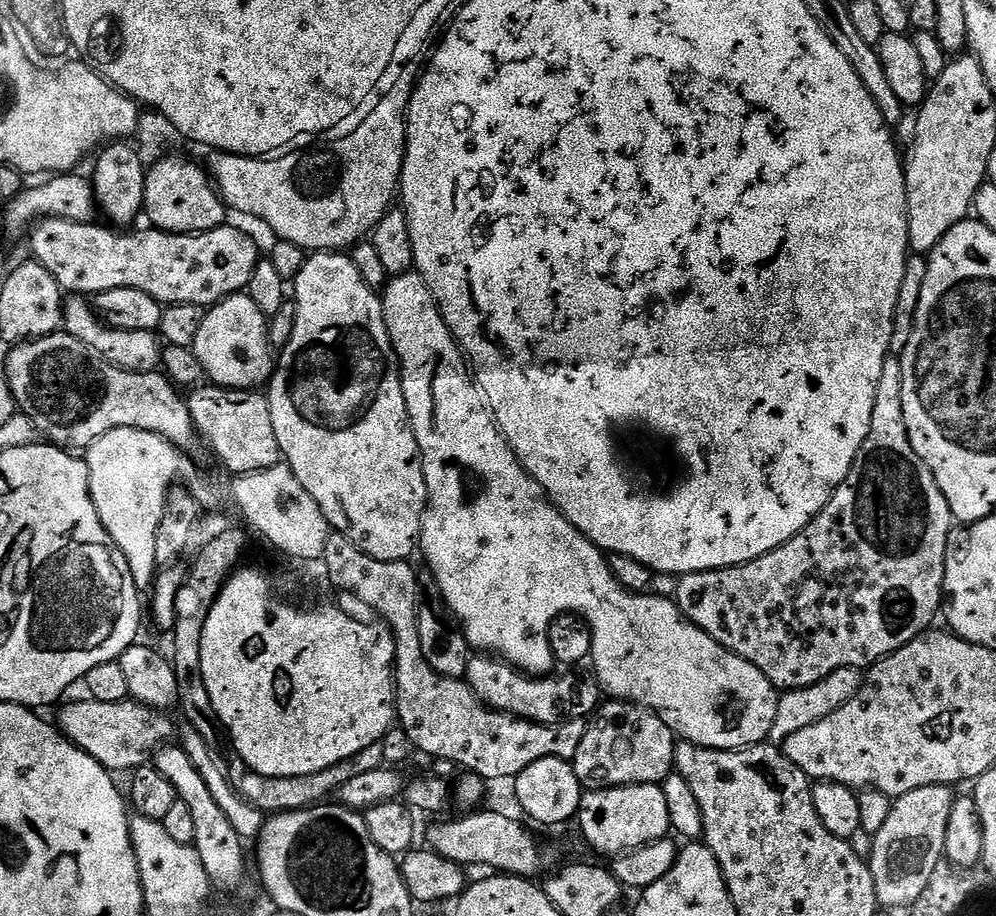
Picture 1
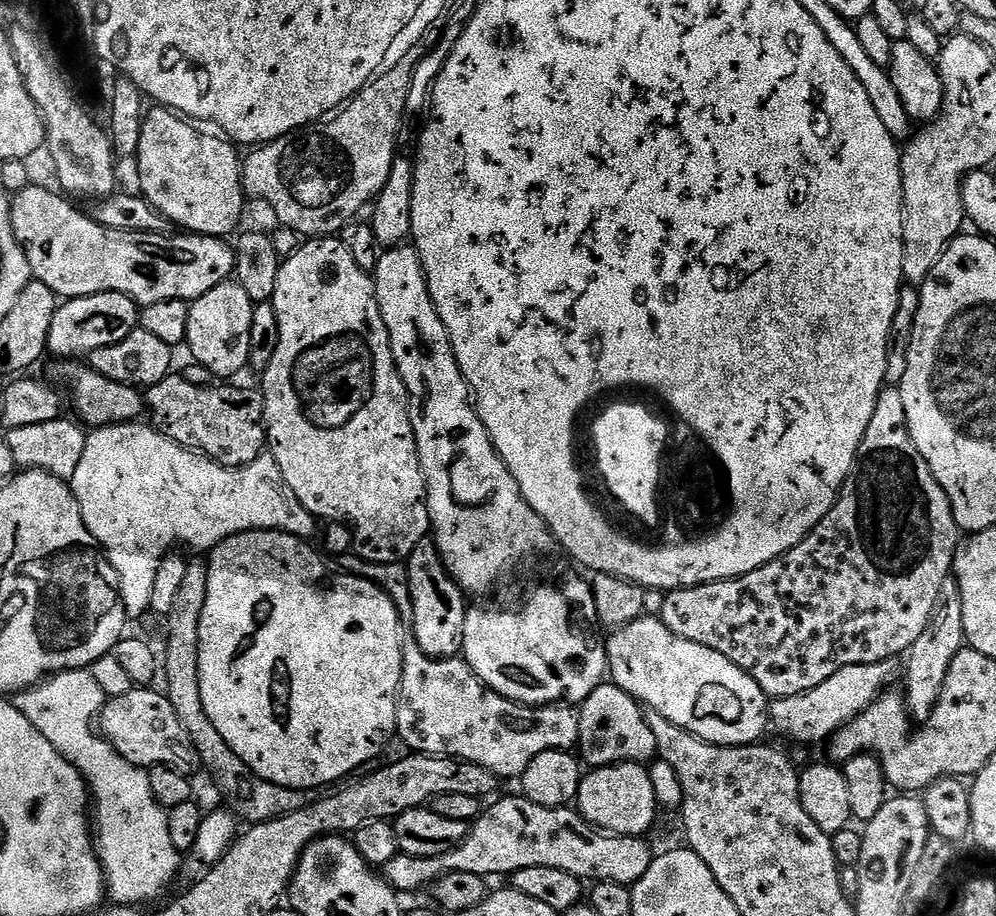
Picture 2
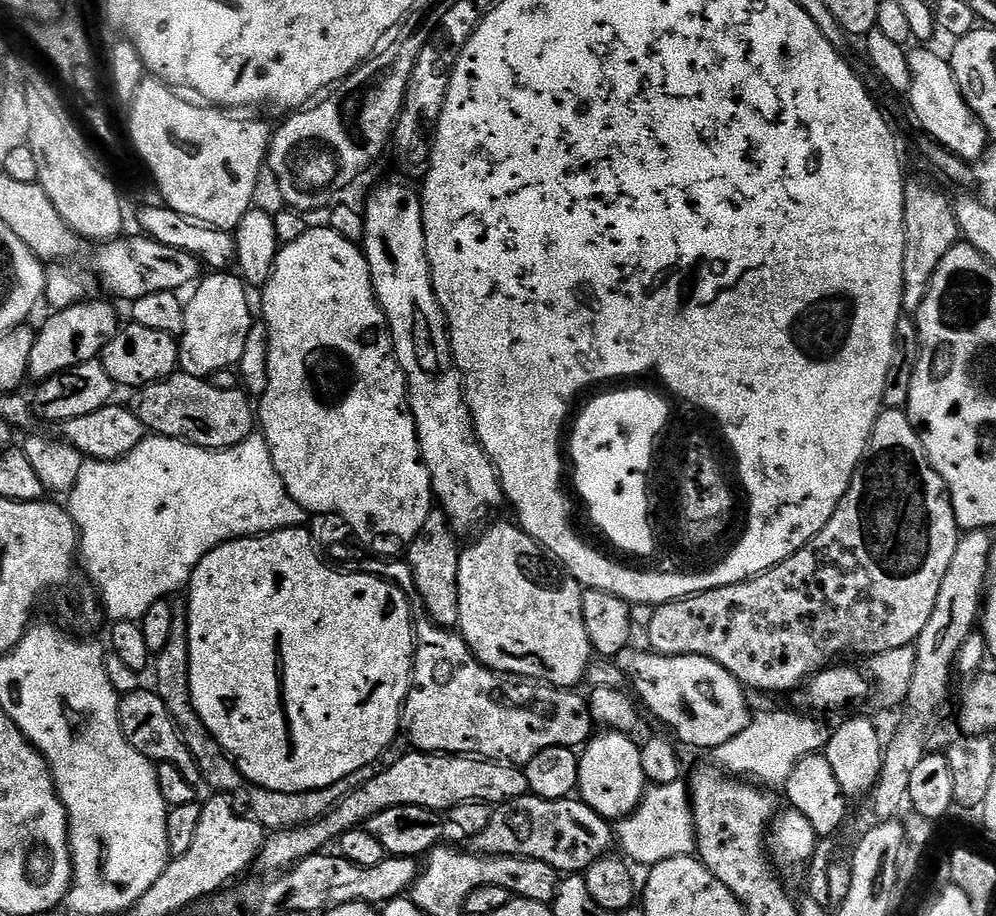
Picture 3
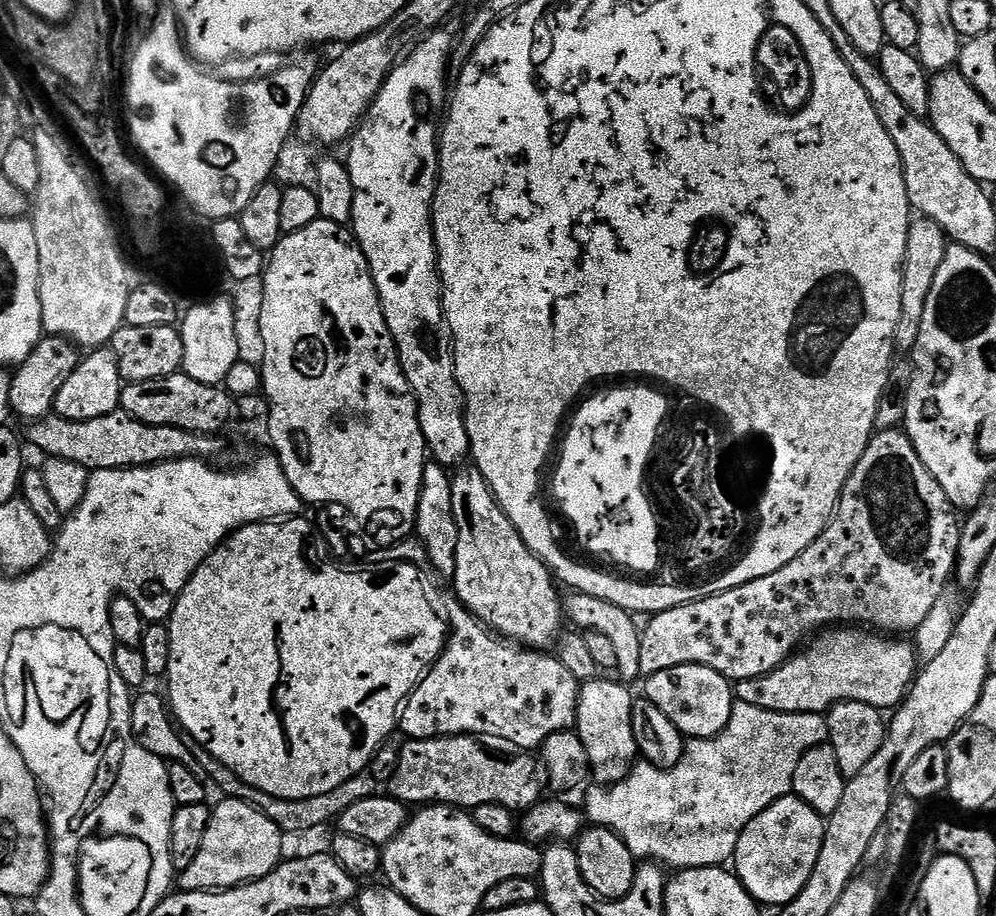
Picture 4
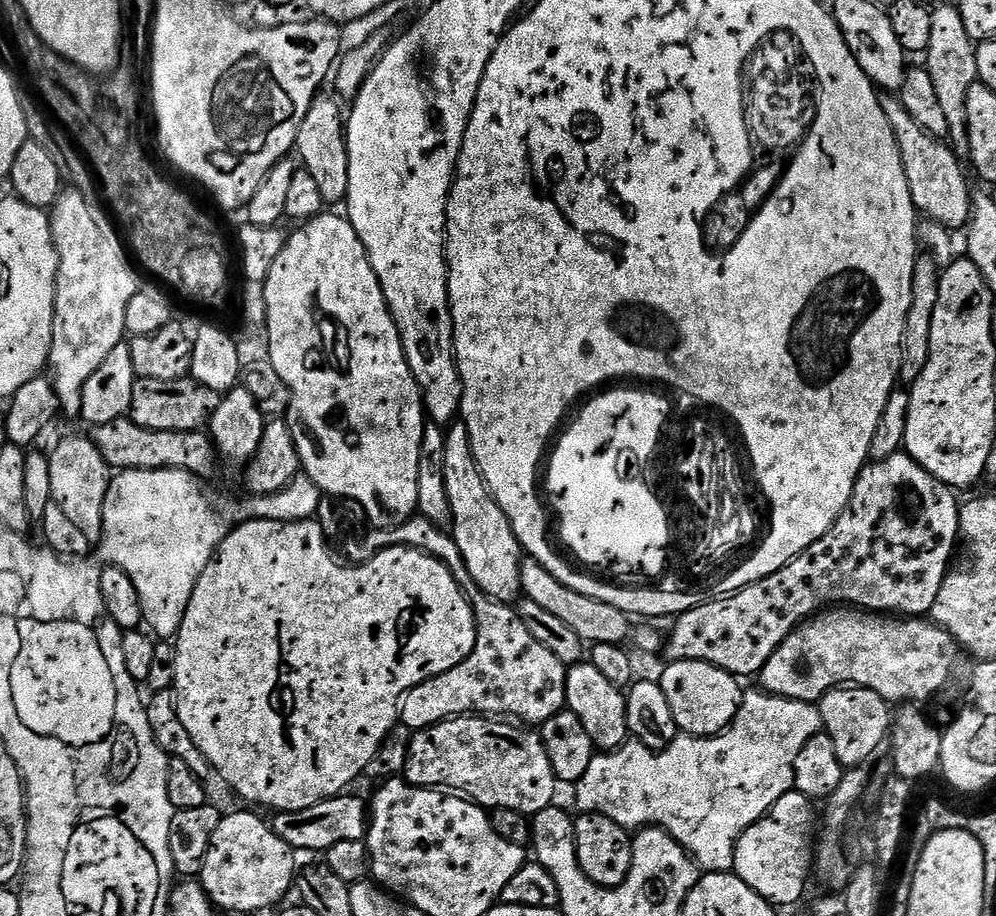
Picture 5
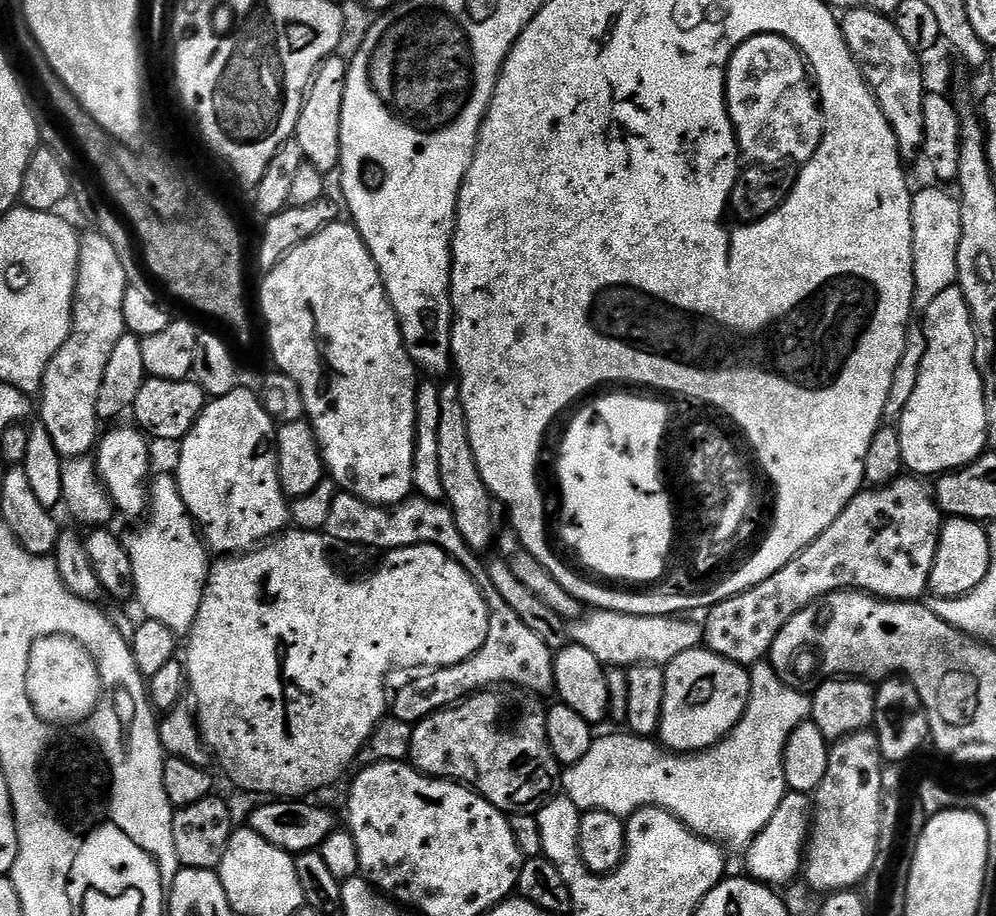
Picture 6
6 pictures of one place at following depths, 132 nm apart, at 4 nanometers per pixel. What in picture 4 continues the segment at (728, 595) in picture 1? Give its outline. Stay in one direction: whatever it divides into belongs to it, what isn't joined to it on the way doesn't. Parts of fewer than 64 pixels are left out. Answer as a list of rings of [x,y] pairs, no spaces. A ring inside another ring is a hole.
[[[894,428],[885,432],[877,431],[866,446],[858,466],[854,466],[852,477],[846,482],[844,493],[840,496],[840,504],[836,508],[835,516],[832,517],[832,523],[824,529],[823,534],[814,543],[806,546],[806,550],[802,550],[802,554],[798,554],[798,558],[794,558],[794,562],[786,562],[786,566],[782,566],[782,570],[774,570],[774,574],[766,574],[766,578],[754,578],[754,582],[746,582],[734,590],[726,590],[722,594],[714,594],[710,598],[674,606],[674,610],[657,612],[647,624],[643,625],[640,633],[642,647],[638,662],[641,677],[647,678],[662,670],[670,670],[674,666],[706,666],[725,676],[729,682],[758,678],[762,674],[772,672],[778,666],[782,666],[788,661],[789,656],[793,655],[813,634],[831,629],[833,626],[863,626],[865,629],[875,630],[880,634],[915,633],[916,628],[922,626],[922,622],[926,622],[926,614],[930,614],[930,610],[934,610],[934,606],[941,603],[943,596],[940,595],[943,594],[948,579],[954,576],[962,523],[961,517],[956,516],[959,516],[957,509],[953,508],[950,498],[946,498],[946,490],[942,490],[942,486],[938,486],[938,482],[930,474],[930,470],[926,470],[926,466],[922,466],[922,458],[918,458],[907,432]]]

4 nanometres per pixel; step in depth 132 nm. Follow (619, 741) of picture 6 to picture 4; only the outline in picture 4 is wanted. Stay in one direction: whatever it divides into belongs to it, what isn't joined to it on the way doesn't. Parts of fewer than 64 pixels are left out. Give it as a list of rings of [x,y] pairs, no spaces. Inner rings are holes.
[[[736,700],[728,725],[709,740],[689,739],[678,766],[655,768],[653,764],[637,762],[617,784],[592,786],[584,796],[582,812],[589,825],[604,827],[620,836],[637,861],[659,862],[672,870],[719,868],[733,859],[743,828],[772,803],[792,792],[794,770],[798,770],[802,754],[821,747],[827,738],[827,715],[778,714]]]

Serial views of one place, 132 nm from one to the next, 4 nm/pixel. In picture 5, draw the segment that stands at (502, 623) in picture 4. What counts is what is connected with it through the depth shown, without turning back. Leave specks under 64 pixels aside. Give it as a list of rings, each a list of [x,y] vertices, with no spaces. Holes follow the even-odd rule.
[[[456,422],[447,429],[444,441],[446,442],[446,454],[444,461],[442,462],[442,474],[446,474],[446,494],[450,498],[450,510],[452,511],[452,522],[450,525],[450,531],[454,542],[458,546],[458,550],[462,550],[462,558],[466,558],[466,570],[470,570],[470,578],[474,578],[474,582],[478,582],[478,586],[483,590],[491,600],[498,600],[501,604],[512,604],[513,601],[521,595],[520,591],[520,562],[522,559],[522,549],[518,538],[514,534],[514,530],[510,526],[510,522],[506,518],[506,514],[502,514],[502,510],[498,506],[498,502],[490,494],[490,490],[484,484],[482,474],[478,470],[478,462],[474,458],[474,450],[470,446],[470,434],[466,430],[466,426],[463,422]]]

